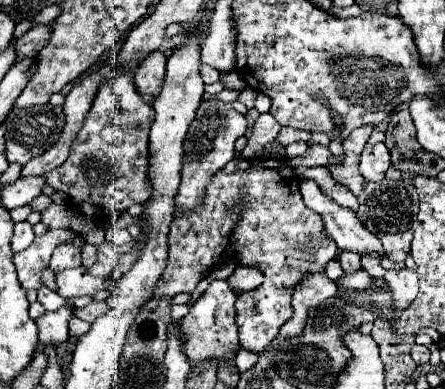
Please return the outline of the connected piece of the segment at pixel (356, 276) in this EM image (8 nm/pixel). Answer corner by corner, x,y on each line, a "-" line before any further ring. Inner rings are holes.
358,270
358,272
350,274
350,276
340,278
338,286
340,288
348,288
348,290
370,290
370,288
376,288
374,278
368,272
364,272
364,270

